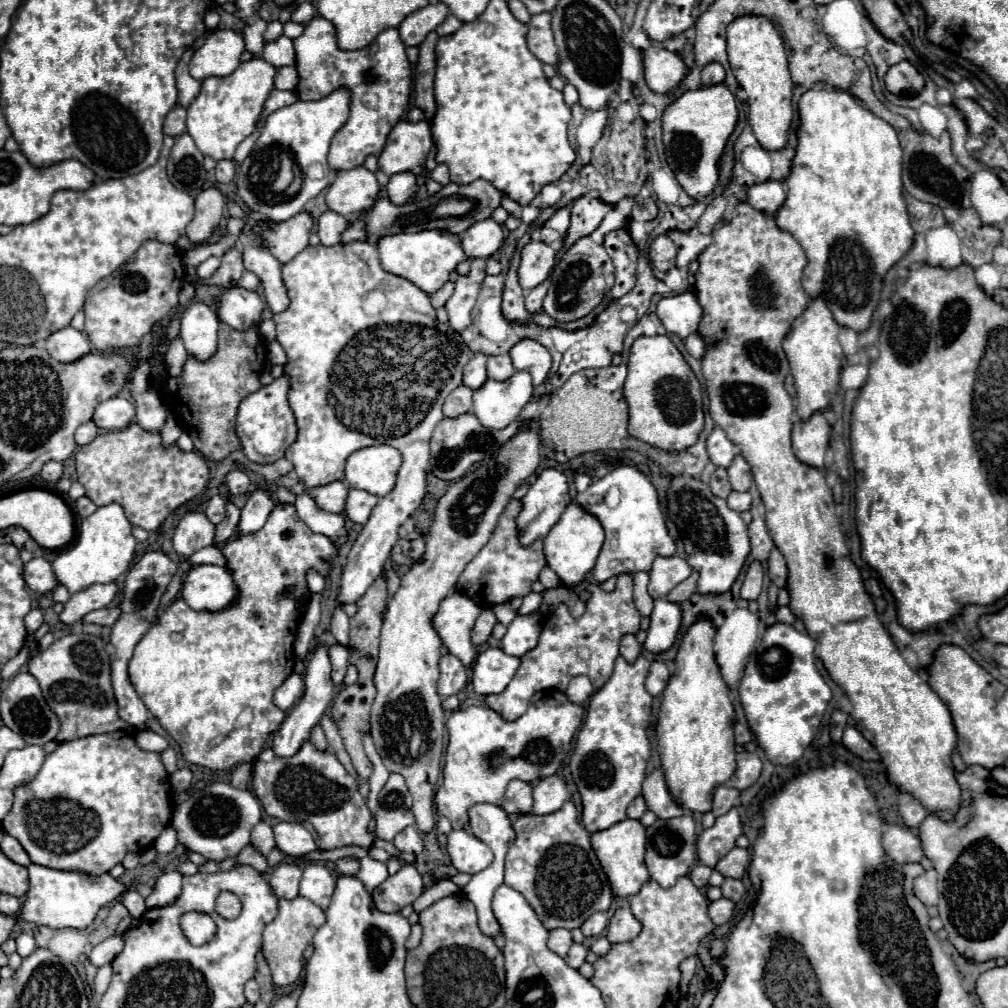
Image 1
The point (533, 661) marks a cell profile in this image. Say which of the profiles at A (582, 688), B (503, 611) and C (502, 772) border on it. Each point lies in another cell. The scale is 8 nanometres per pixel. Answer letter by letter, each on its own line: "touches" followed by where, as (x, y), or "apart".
A: touches (580, 675)
B: apart
C: touches (526, 707)

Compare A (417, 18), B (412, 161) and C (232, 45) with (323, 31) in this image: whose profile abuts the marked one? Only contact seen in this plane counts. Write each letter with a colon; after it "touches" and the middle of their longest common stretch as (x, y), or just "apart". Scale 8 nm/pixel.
A: touches (401, 38)
B: touches (386, 137)
C: apart

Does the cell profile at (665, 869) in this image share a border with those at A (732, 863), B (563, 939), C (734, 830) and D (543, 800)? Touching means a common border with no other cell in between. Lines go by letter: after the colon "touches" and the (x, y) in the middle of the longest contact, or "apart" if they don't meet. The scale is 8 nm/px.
A: apart
B: apart
C: touches (696, 847)
D: apart

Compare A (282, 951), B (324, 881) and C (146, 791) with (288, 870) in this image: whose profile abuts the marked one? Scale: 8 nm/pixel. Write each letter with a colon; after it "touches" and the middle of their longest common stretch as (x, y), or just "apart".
A: touches (288, 899)
B: touches (300, 879)
C: apart

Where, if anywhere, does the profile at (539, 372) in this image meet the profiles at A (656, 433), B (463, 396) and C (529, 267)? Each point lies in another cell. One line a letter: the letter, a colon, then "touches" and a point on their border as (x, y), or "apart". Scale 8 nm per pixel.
A: apart
B: apart
C: apart

